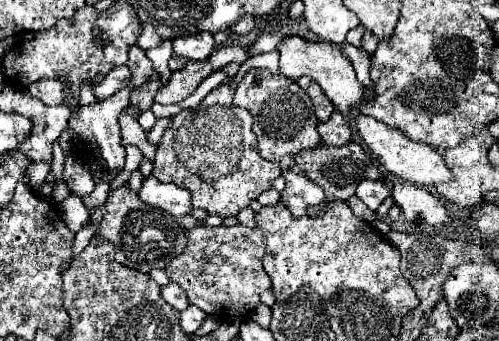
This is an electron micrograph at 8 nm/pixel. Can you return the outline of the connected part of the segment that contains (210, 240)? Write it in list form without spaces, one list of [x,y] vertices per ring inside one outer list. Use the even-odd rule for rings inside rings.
[[[234,225],[234,227],[192,227],[186,231],[188,233],[188,247],[182,255],[178,255],[176,259],[172,259],[172,263],[166,267],[168,277],[178,283],[186,293],[188,293],[188,301],[196,307],[200,307],[206,315],[214,315],[218,321],[226,321],[226,319],[244,319],[248,317],[250,311],[256,309],[256,305],[260,303],[260,295],[272,287],[270,277],[266,275],[264,267],[262,267],[262,255],[266,253],[266,239],[264,233],[254,227],[242,227],[242,225]]]

